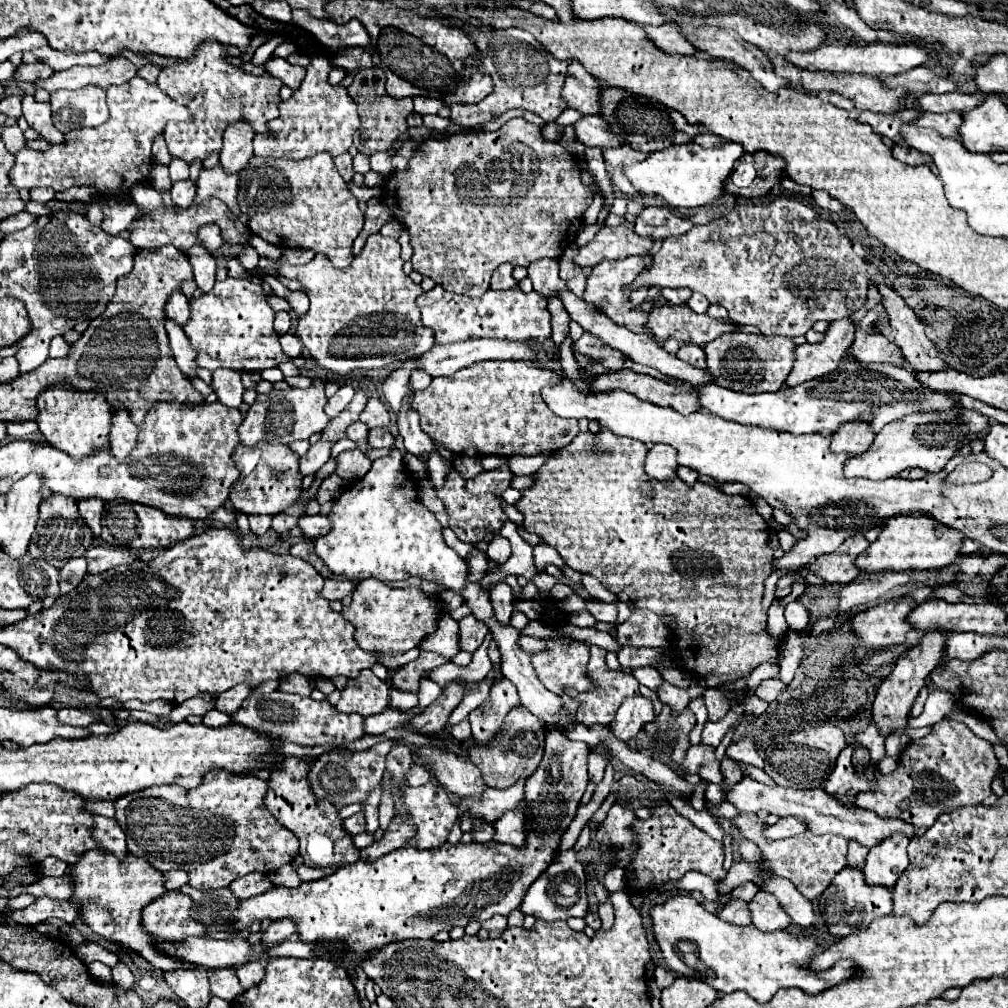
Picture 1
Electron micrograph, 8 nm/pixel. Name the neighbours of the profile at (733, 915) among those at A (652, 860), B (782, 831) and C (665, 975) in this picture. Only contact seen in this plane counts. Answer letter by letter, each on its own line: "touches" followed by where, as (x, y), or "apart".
A: apart
B: apart
C: apart

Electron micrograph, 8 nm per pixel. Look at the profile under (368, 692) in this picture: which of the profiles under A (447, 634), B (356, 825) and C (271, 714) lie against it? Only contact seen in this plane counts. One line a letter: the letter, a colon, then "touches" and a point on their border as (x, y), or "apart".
A: apart
B: apart
C: touches (348, 712)

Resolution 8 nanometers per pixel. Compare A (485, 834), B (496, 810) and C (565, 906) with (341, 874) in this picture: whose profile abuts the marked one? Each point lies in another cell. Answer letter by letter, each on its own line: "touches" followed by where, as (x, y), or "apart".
A: touches (482, 842)
B: touches (524, 788)
C: touches (535, 880)

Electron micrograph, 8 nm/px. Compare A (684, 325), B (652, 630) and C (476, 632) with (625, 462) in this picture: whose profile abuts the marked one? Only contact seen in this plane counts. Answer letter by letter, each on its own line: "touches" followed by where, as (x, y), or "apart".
A: apart
B: touches (647, 608)
C: apart

